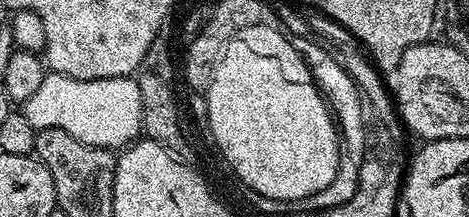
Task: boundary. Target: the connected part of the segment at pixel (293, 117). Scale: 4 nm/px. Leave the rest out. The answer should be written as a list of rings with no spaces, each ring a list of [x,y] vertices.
[[[234,44],[234,48],[226,50],[226,60],[221,57],[214,65],[214,72],[210,76],[210,87],[204,93],[204,103],[206,105],[207,122],[209,124],[209,135],[214,135],[214,140],[218,143],[218,148],[222,151],[222,156],[226,159],[226,164],[247,184],[251,193],[267,196],[273,200],[295,200],[296,198],[308,198],[308,194],[316,194],[316,190],[324,190],[332,178],[336,178],[338,161],[340,159],[340,133],[336,127],[336,121],[326,103],[322,99],[321,92],[310,92],[306,84],[290,84],[290,76],[274,64],[274,60],[265,60],[257,47],[246,49],[248,44]]]

